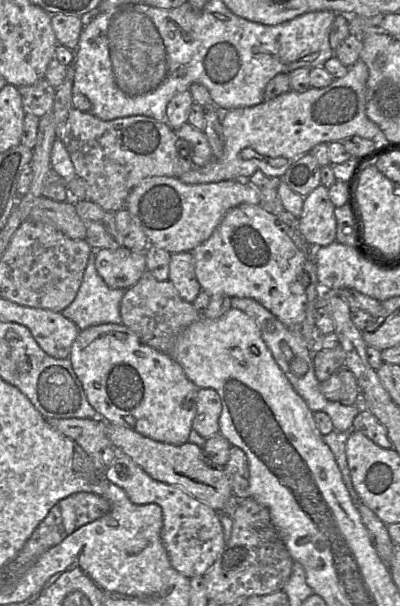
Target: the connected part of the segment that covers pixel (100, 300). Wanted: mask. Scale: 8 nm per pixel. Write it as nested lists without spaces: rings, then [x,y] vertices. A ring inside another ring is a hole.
[[[94,251],[87,262],[75,299],[61,313],[80,330],[93,325],[121,323],[120,303],[126,289],[110,288],[95,267]]]

